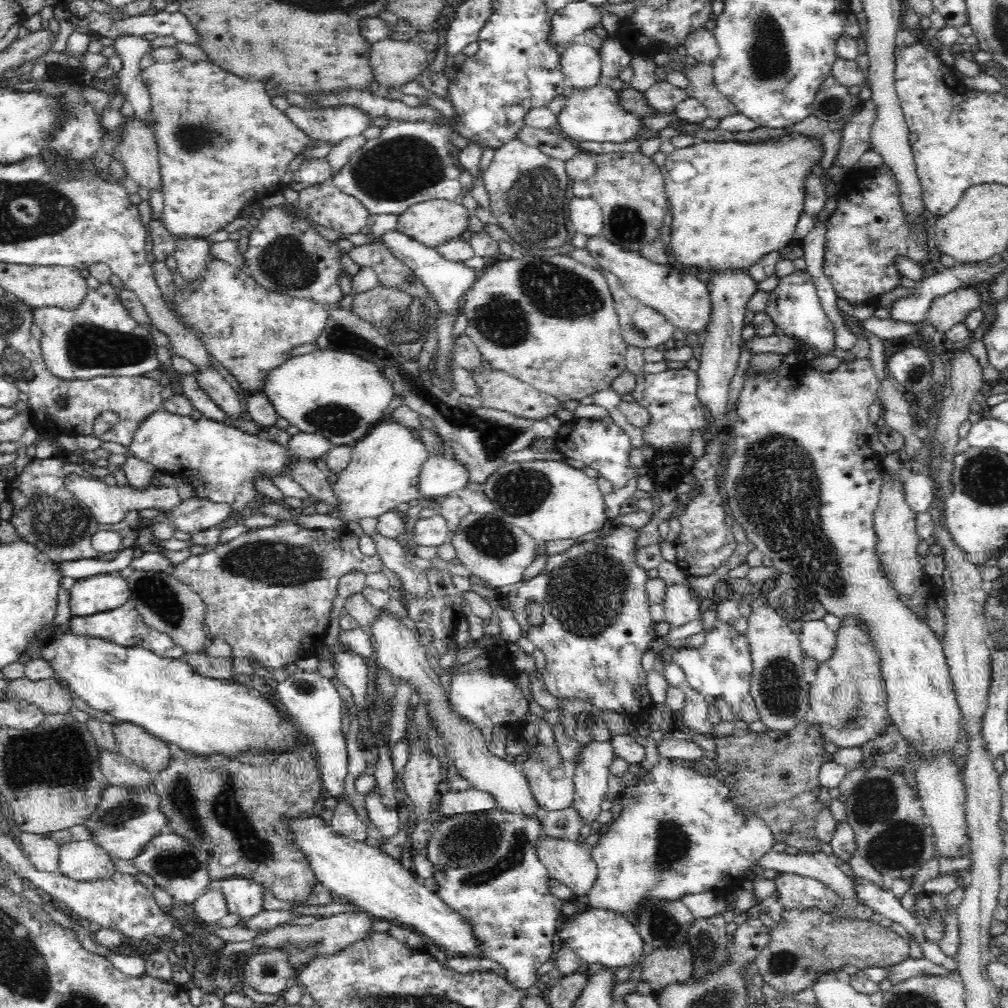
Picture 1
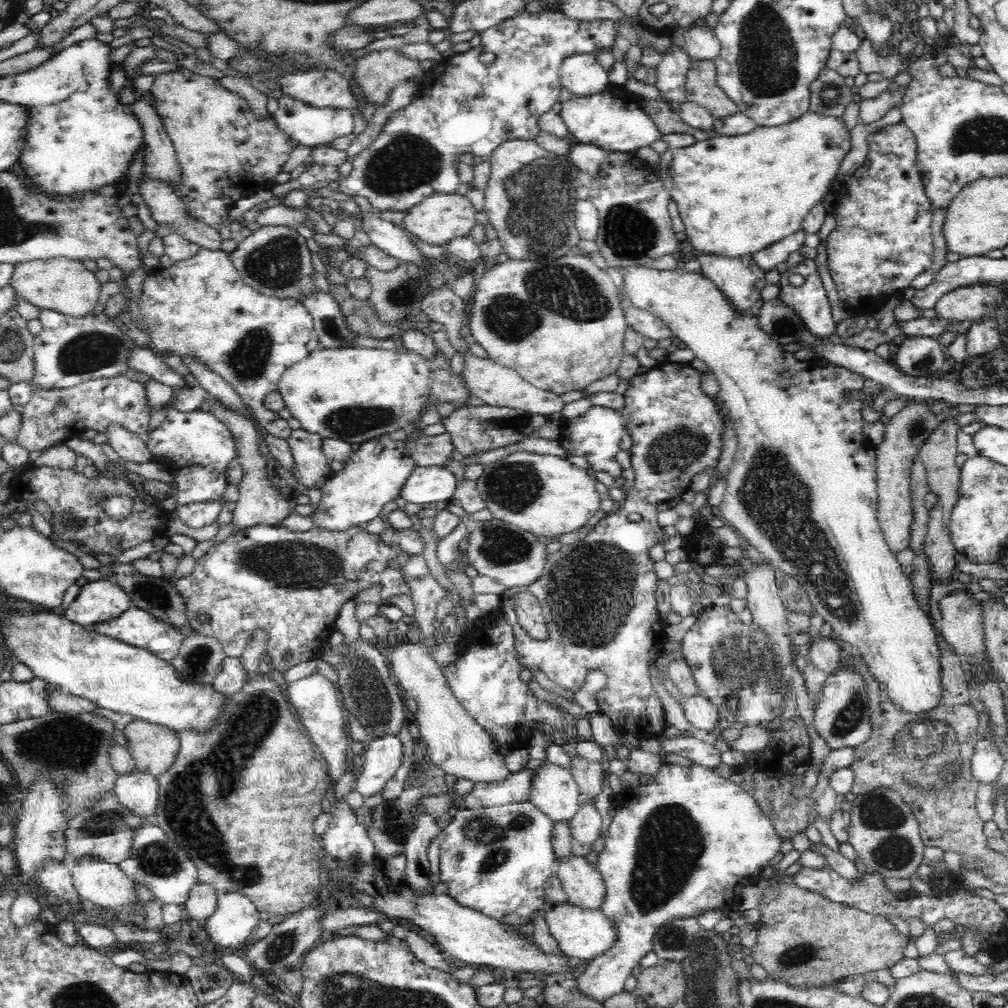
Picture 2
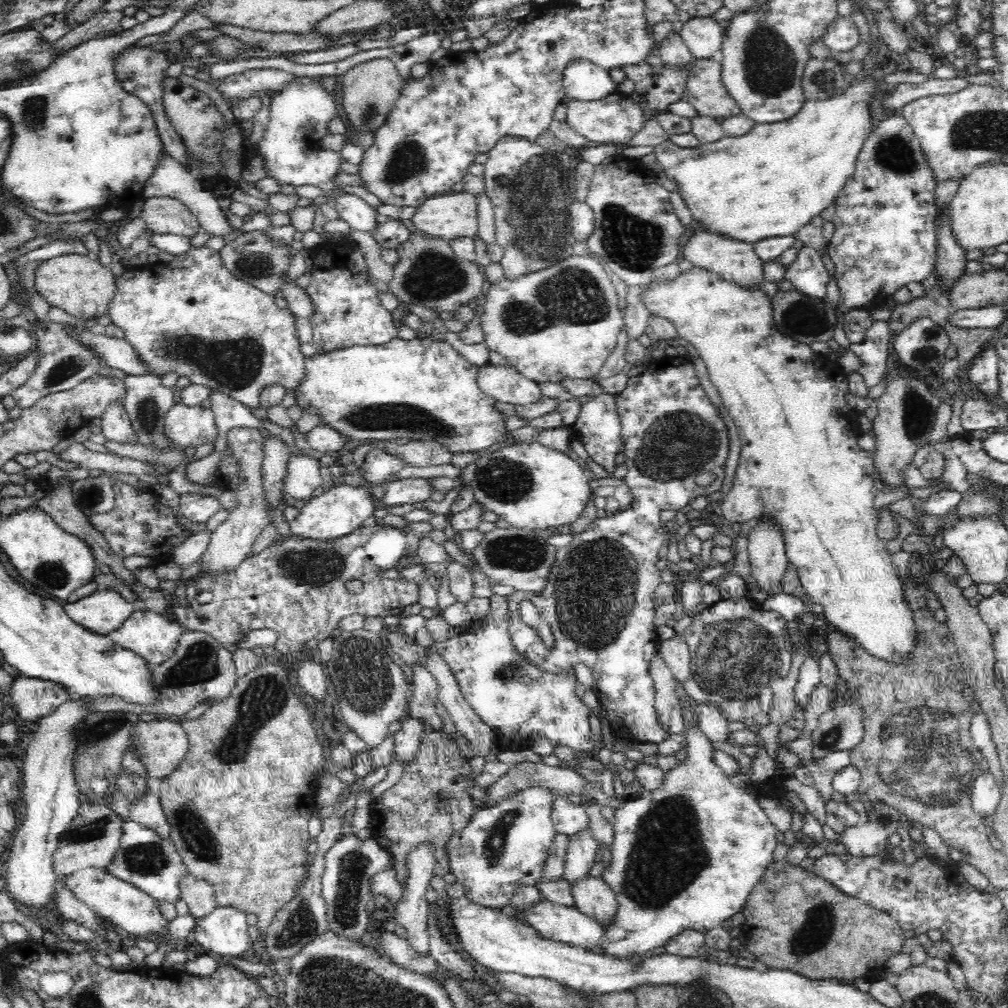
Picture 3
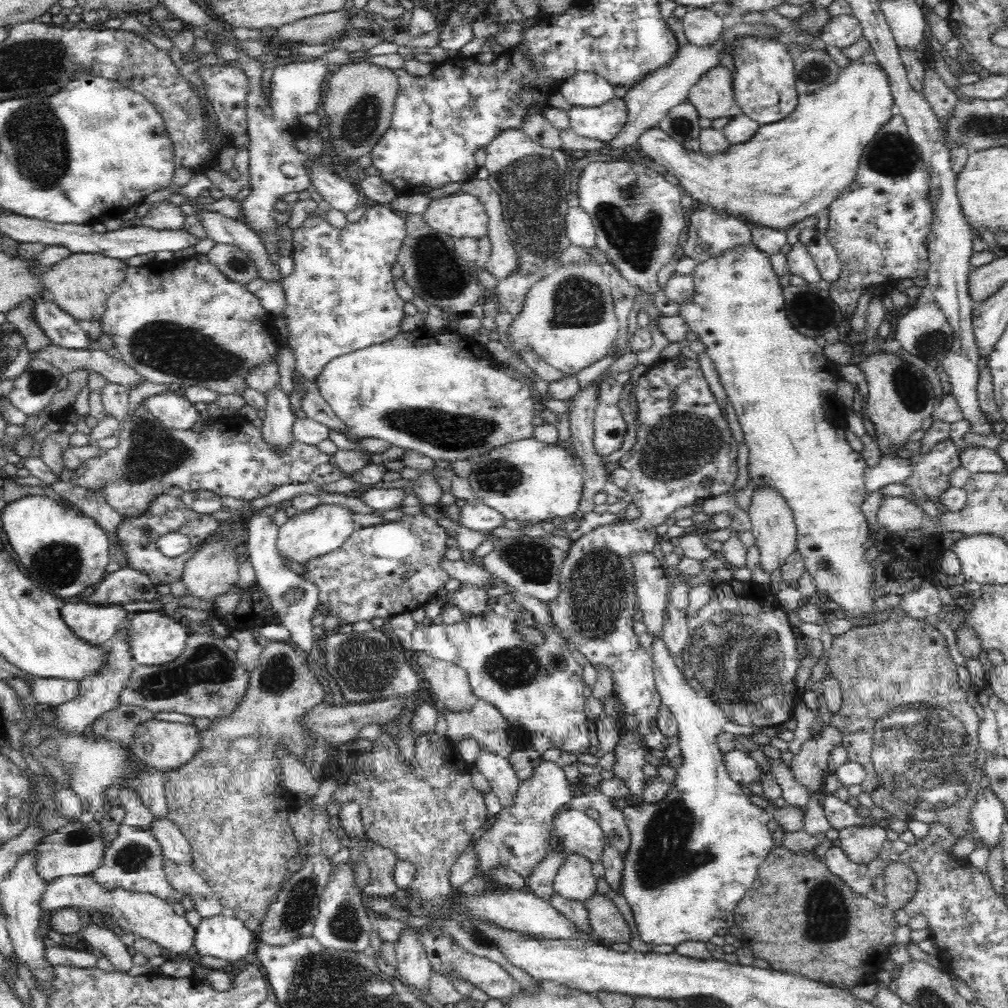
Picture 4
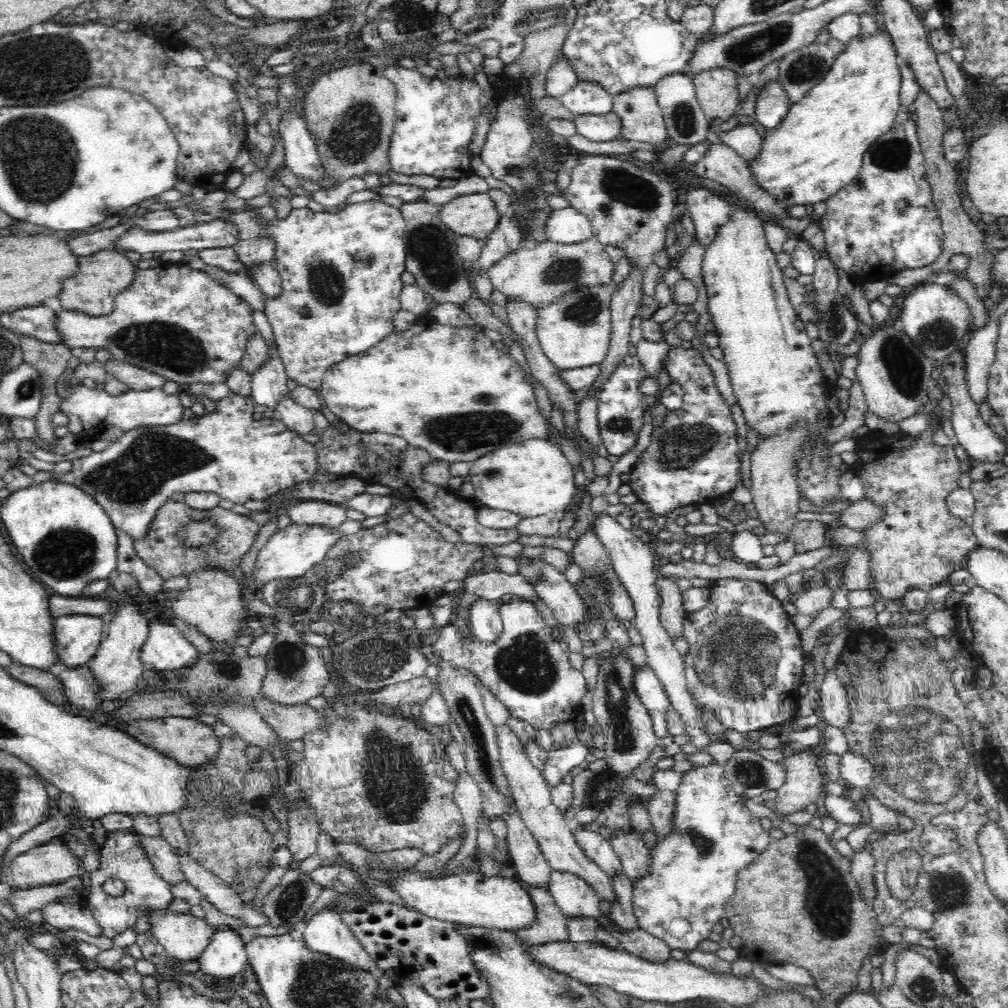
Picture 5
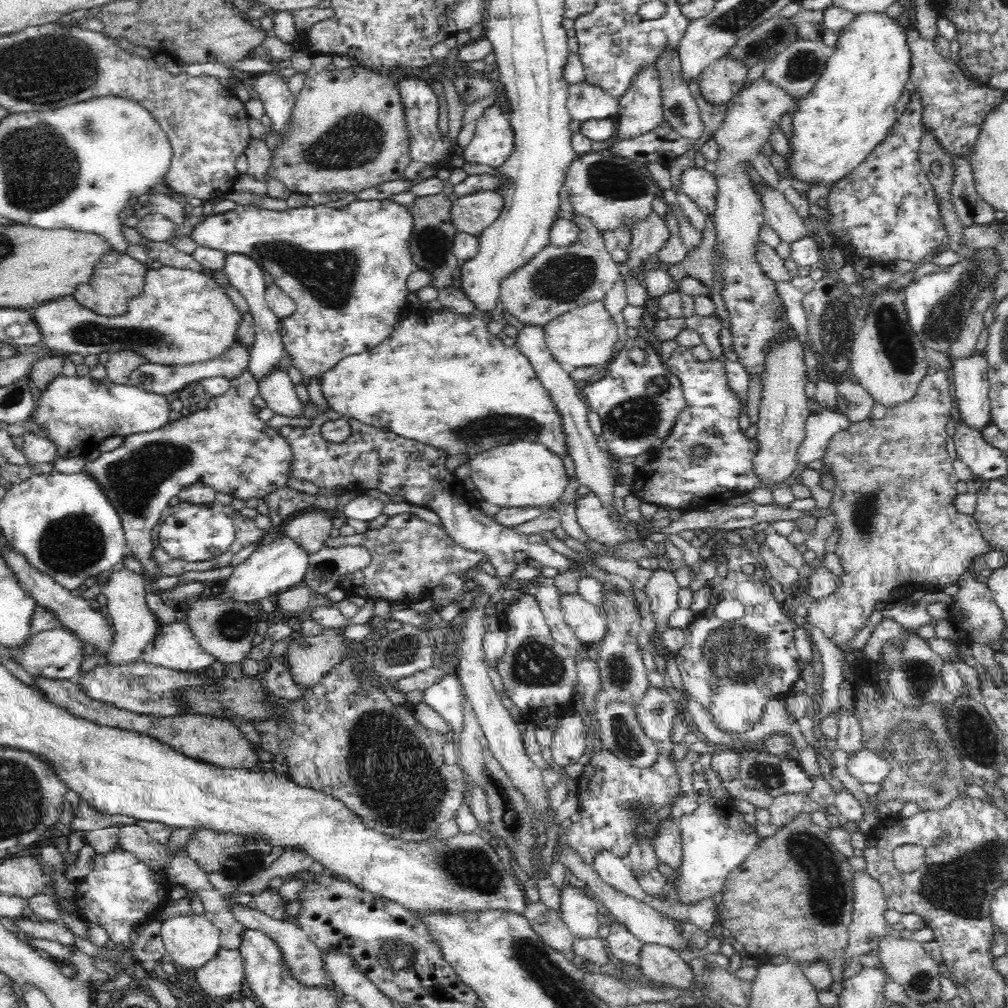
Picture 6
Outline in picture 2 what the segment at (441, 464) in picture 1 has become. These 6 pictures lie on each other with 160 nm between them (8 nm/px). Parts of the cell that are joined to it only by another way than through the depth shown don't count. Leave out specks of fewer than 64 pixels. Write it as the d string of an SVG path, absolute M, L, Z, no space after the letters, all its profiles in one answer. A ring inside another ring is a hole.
M415 466L398 492L399 501L413 509L442 506L453 500L457 479L445 466Z

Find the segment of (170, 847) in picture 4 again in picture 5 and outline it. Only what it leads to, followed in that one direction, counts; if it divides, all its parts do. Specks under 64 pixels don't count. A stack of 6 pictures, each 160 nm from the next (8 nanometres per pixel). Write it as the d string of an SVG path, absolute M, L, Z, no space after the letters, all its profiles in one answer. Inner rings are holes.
M188 853L177 854L185 879L195 886L208 902L228 916L241 918L245 926L252 928L269 924L267 916L253 908L251 901L243 902L240 895L220 878L203 868Z

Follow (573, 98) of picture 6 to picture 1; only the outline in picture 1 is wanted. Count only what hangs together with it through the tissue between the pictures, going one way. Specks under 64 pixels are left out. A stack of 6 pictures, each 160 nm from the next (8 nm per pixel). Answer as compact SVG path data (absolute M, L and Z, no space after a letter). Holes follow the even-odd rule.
M577 40L562 50L561 71L574 89L589 89L600 82L601 57L592 46Z

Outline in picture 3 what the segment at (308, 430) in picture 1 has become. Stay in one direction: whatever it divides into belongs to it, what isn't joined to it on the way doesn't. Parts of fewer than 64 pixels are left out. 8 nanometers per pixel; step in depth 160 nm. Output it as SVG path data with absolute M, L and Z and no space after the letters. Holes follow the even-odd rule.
M404 334L397 336L394 340L386 342L386 344L376 346L356 345L350 348L342 350L335 350L328 354L312 355L311 357L305 357L305 375L302 386L294 388L293 392L296 395L296 403L304 410L306 407L314 408L321 419L321 424L327 425L330 428L336 430L340 434L343 434L351 440L395 440L397 438L414 438L414 440L424 440L440 442L444 448L450 450L450 452L465 453L475 452L477 454L484 453L484 448L488 446L492 447L492 444L496 442L502 442L506 440L508 436L508 430L506 430L506 420L502 420L502 414L498 410L494 410L494 402L496 399L484 394L476 383L476 373L478 367L474 364L470 364L466 358L460 356L448 342L442 339L434 340L431 337L408 338Z

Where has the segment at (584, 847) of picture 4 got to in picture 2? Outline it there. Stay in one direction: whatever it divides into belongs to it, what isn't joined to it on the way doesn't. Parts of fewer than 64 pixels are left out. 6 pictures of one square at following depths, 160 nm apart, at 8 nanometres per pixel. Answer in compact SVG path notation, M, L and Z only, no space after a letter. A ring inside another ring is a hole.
M546 761L535 769L530 786L530 798L553 822L568 821L580 810L580 788L571 770Z

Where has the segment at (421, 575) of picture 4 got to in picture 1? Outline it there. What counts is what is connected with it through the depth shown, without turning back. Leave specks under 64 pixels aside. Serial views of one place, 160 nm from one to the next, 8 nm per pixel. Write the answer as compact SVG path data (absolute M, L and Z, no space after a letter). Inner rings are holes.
M279 520L280 524L274 526L274 528L260 528L260 530L252 530L244 536L238 536L225 543L219 543L216 548L206 550L202 554L190 555L186 560L180 562L170 570L171 575L178 579L178 581L187 584L197 595L202 597L204 601L204 624L208 630L210 638L220 637L226 641L231 648L231 656L236 658L250 658L258 660L258 666L265 667L268 670L280 668L285 664L294 663L296 658L304 658L304 654L310 650L310 656L316 654L316 648L324 644L324 637L326 636L326 628L328 628L328 618L330 618L330 608L332 608L332 602L334 602L334 596L336 596L336 586L338 586L338 580L352 572L352 570L358 570L361 572L384 572L388 576L389 584L392 588L398 590L401 589L400 577L392 570L390 570L383 560L378 556L366 556L358 548L359 538L352 536L349 530L343 528L341 530L306 530L299 528L294 521Z

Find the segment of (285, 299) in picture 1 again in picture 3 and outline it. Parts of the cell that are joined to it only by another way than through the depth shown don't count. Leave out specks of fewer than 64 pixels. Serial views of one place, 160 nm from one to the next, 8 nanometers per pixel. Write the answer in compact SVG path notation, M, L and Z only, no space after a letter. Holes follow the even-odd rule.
M205 245L192 247L188 253L176 255L170 264L160 264L158 262L158 264L154 264L154 268L152 268L152 264L146 264L144 270L126 268L125 272L117 278L116 283L116 294L114 294L110 302L107 314L112 319L111 324L120 327L124 331L124 340L128 341L132 345L134 352L138 353L138 358L142 361L142 364L146 365L148 374L161 378L164 374L174 371L178 376L188 376L188 379L192 380L192 384L206 386L209 390L218 390L226 394L227 397L234 398L235 401L258 413L262 419L267 418L260 408L260 394L264 387L278 384L282 385L286 390L293 390L298 386L302 386L302 382L306 378L304 370L305 357L300 351L301 343L298 341L296 332L295 320L297 317L288 308L284 308L284 310L278 308L275 298L270 294L266 294L262 290L235 278L234 274L227 270L227 266L220 257L219 252L214 252L214 250Z

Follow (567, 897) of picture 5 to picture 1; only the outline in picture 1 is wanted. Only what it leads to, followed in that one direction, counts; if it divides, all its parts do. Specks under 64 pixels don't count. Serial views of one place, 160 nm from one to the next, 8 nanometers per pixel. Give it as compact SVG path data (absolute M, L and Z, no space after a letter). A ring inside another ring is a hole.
M593 741L580 747L580 758L575 764L573 806L579 811L582 826L599 820L601 804L606 805L605 793L608 791L608 776L612 772L614 756L610 741Z

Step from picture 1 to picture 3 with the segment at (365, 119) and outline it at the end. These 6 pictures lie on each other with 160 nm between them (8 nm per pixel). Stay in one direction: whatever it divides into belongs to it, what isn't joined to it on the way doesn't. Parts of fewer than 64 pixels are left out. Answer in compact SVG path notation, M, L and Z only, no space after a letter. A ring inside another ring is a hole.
M296 76L296 80L292 84L288 84L284 90L274 93L271 97L271 104L269 106L269 122L267 129L265 130L263 137L258 143L259 153L265 159L265 168L269 172L267 177L275 178L278 180L281 186L283 184L293 184L294 186L302 186L302 184L312 184L321 188L326 196L332 198L332 190L334 188L342 188L347 194L356 195L362 198L368 205L377 209L380 205L380 198L375 194L372 194L364 186L339 186L333 181L333 178L337 175L337 172L342 169L341 163L341 151L324 150L315 147L311 153L306 153L306 148L312 148L321 138L324 138L328 134L328 124L338 118L338 105L334 101L334 97L328 94L327 90L321 87L321 76Z

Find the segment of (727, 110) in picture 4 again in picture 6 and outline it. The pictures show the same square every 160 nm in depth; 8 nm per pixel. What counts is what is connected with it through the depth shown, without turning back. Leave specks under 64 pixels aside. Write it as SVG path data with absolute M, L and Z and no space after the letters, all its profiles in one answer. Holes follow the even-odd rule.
M724 56L709 64L698 78L704 100L725 105L742 86L748 69L744 62L734 57Z

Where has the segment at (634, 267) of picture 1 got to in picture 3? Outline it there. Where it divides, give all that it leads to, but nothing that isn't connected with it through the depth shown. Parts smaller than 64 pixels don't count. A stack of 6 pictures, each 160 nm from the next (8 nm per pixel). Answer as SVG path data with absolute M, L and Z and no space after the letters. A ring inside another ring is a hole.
M694 267L692 270L680 274L672 282L656 282L654 280L648 284L648 288L642 296L642 302L644 307L650 311L650 315L666 318L676 328L677 336L684 338L690 346L696 348L698 356L707 366L710 381L718 389L723 406L732 416L736 425L741 452L733 486L728 492L722 494L718 501L723 519L729 520L731 523L738 522L740 525L749 522L754 526L762 518L762 514L773 518L774 523L778 523L778 527L782 527L788 562L799 571L799 577L807 598L811 602L823 606L826 629L833 629L851 636L868 654L872 654L876 658L888 659L894 664L894 662L899 662L904 656L910 654L910 650L914 650L914 617L910 614L910 605L906 604L906 599L904 599L903 580L898 577L896 566L892 563L891 554L886 547L886 541L878 537L879 512L874 508L874 496L883 488L883 483L873 465L873 453L858 445L858 437L861 436L859 422L856 418L858 413L846 400L849 394L847 374L829 363L828 357L824 354L814 353L809 344L798 342L797 339L790 338L778 330L774 323L774 296L770 298L770 294L766 294L766 290L762 290L762 284L759 283L759 286L756 287L742 286L742 284L722 279L722 276L710 273L708 270Z

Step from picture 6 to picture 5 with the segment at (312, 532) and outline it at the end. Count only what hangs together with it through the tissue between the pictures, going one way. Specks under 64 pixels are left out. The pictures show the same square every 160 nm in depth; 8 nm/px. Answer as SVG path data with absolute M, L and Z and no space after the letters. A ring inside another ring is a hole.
M305 500L291 506L288 510L292 524L303 526L322 526L338 530L344 520L348 519L346 507L326 501Z

